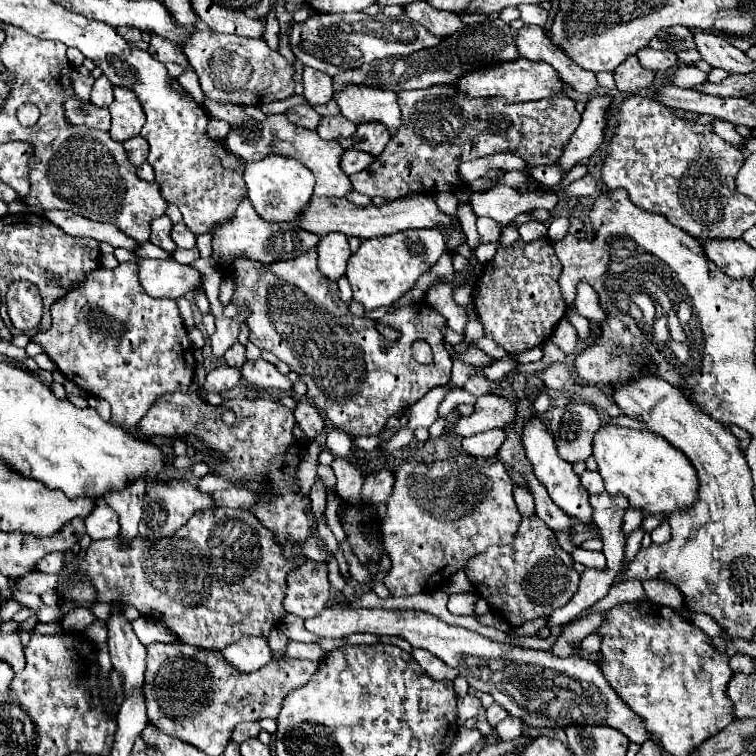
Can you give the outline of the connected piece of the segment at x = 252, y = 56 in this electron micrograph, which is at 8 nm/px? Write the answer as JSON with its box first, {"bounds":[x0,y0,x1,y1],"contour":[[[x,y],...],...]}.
{"bounds":[181,26,295,104],"contour":[[[207,26],[195,28],[187,44],[181,46],[189,64],[195,68],[201,90],[207,98],[221,104],[267,104],[293,96],[295,66],[279,52],[271,50],[265,40],[247,40],[235,34],[219,34]]]}

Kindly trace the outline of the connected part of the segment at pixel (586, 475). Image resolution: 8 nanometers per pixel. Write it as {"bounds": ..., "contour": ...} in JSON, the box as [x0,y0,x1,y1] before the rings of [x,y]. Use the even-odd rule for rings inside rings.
{"bounds":[579,470,605,494],"contour":[[[585,470],[579,480],[581,480],[583,488],[585,488],[589,494],[597,494],[597,492],[603,492],[603,490],[605,490],[605,488],[603,488],[603,478],[601,478],[597,472]]]}

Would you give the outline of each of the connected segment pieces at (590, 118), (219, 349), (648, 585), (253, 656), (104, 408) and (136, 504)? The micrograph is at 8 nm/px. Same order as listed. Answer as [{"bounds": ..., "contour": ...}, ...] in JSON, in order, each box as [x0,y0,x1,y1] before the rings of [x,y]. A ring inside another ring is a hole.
[{"bounds":[557,94,611,170],"contour":[[[597,94],[589,98],[583,112],[583,120],[575,130],[575,134],[571,136],[571,142],[567,144],[563,156],[557,162],[561,168],[565,170],[573,168],[577,162],[581,162],[583,158],[589,158],[601,146],[609,104],[611,104],[609,96]]]},{"bounds":[211,310,249,358],"contour":[[[239,310],[239,314],[235,318],[225,318],[223,314],[217,314],[215,316],[215,334],[211,336],[211,348],[213,348],[213,354],[217,358],[221,358],[227,348],[231,348],[231,344],[237,342],[237,336],[239,336],[239,328],[243,322],[247,322],[247,316],[249,312],[247,310]]]},{"bounds":[642,579,683,610],"contour":[[[659,579],[645,580],[642,582],[647,598],[653,604],[669,606],[673,610],[683,608],[683,594],[673,584]]]},{"bounds":[221,636,273,672],"contour":[[[243,636],[243,640],[221,652],[239,672],[255,672],[273,660],[273,652],[263,636]]]},{"bounds":[88,396,111,421],"contour":[[[89,396],[88,402],[89,402],[89,405],[91,407],[95,408],[100,415],[102,414],[101,417],[103,419],[109,418],[109,421],[110,421],[111,407],[107,402],[102,401],[99,398],[95,398],[94,396]],[[103,413],[104,413],[104,415],[103,415]]]},{"bounds":[105,478,147,540],"contour":[[[143,478],[127,484],[127,488],[119,492],[107,492],[105,502],[119,514],[121,536],[131,540],[137,536],[137,524],[141,520],[143,496],[147,490],[147,482]]]}]

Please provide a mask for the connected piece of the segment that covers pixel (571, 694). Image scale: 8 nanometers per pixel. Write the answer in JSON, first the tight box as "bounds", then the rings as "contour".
{"bounds":[305,606,647,744],"contour":[[[327,606],[319,616],[305,620],[305,628],[317,634],[319,638],[345,638],[357,632],[371,632],[379,636],[399,636],[407,640],[413,648],[423,648],[435,654],[437,658],[441,658],[451,668],[459,668],[461,676],[469,682],[469,686],[473,686],[479,692],[491,694],[495,702],[501,704],[511,716],[521,718],[527,726],[533,726],[533,728],[567,728],[567,726],[583,726],[583,724],[603,724],[603,726],[617,728],[635,744],[643,744],[647,740],[645,722],[623,700],[619,700],[617,692],[611,688],[601,668],[597,664],[591,664],[591,660],[583,660],[575,654],[567,658],[559,658],[547,650],[509,646],[503,642],[489,640],[461,626],[449,626],[437,620],[433,614],[419,612],[419,610],[367,610],[367,608],[353,610],[353,608],[329,608]]]}

